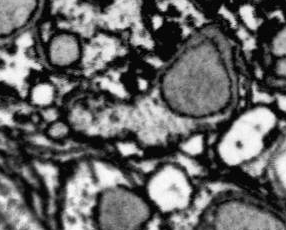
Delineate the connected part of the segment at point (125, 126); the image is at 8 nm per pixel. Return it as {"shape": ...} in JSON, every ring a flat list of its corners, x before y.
{"shape":[[152,86,144,94,136,94,132,102,118,102,112,100,104,94,94,94,88,98,68,98,64,108,64,120,68,122,72,134,90,138,90,140,124,140,124,138,134,138,144,150,150,152,164,152,176,148,180,140,186,140,194,132,220,132,234,116,234,108,228,106,222,112,208,114,202,118,194,116,184,116,178,112,172,112,168,104,162,98,160,86]]}

